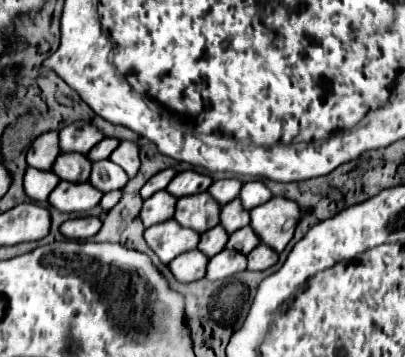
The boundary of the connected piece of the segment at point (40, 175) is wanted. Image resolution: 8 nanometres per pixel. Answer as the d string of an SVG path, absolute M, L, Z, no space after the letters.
M28 168L24 174L24 192L28 198L32 198L36 202L44 202L44 200L48 200L50 190L54 190L58 182L60 182L60 178L52 170Z

